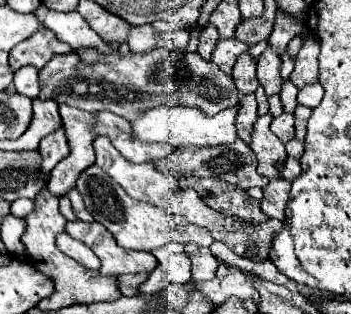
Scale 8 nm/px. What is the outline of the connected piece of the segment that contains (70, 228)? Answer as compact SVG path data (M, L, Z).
M74 221L66 225L66 233L72 239L86 243L100 259L102 275L122 275L122 273L150 273L156 265L156 257L148 251L130 251L120 247L112 233L98 223Z

